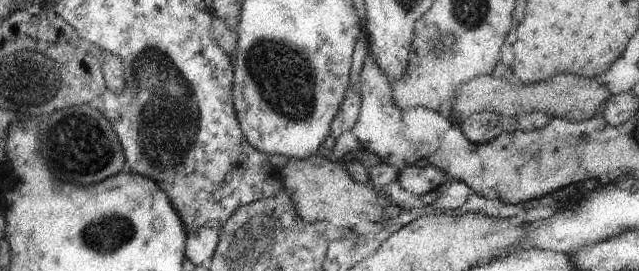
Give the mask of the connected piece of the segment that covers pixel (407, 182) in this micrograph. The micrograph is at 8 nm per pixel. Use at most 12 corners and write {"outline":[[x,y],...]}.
{"outline":[[433,164],[399,171],[399,185],[426,197],[452,177]]}

